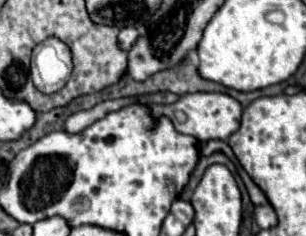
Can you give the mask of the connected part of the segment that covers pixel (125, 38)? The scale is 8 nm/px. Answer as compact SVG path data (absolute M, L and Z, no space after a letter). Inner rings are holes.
M124 27L118 35L118 43L124 51L130 51L130 47L136 43L136 39L138 39L138 31L134 27Z

